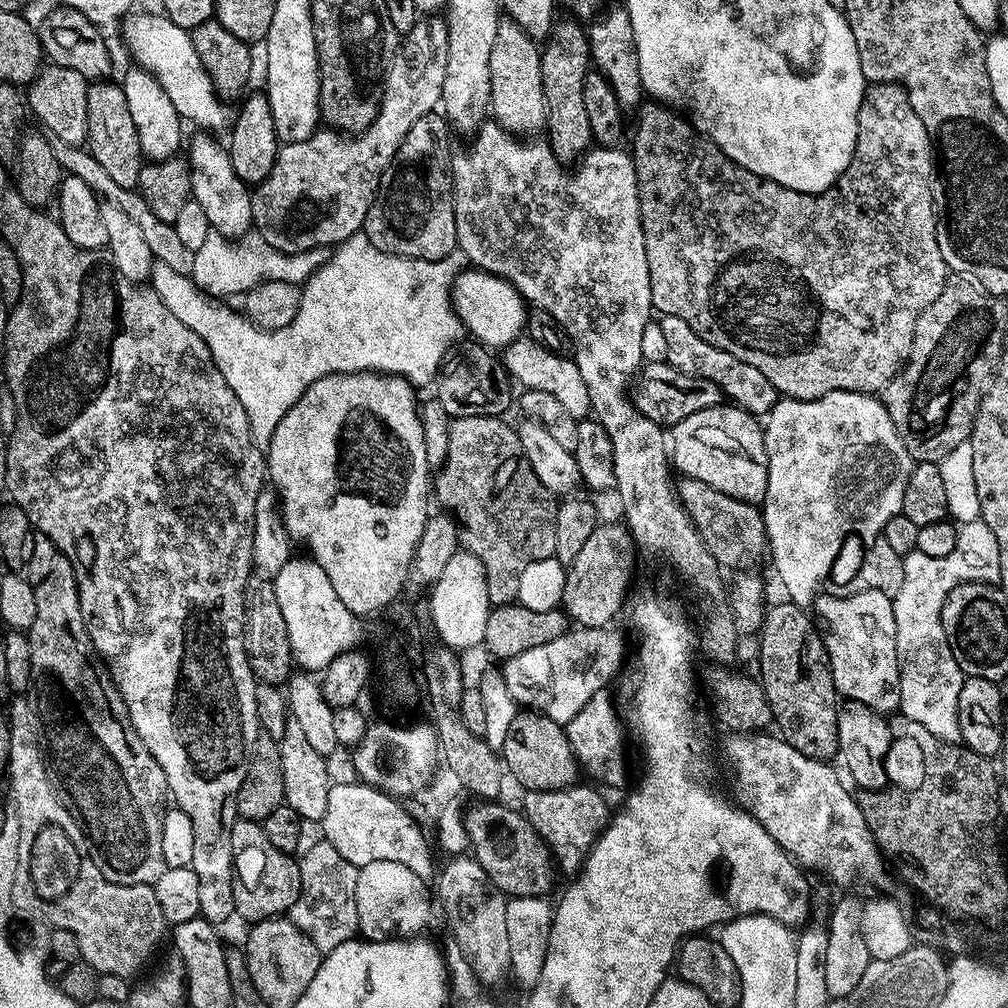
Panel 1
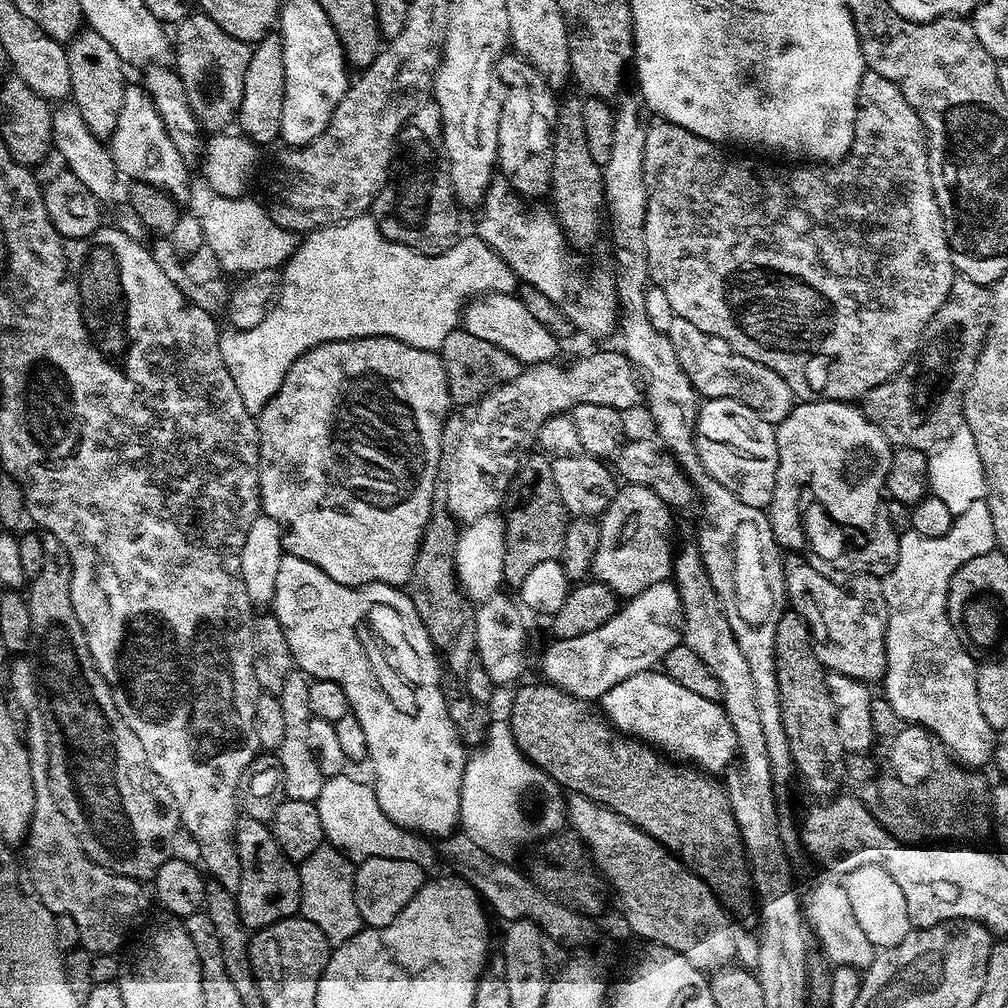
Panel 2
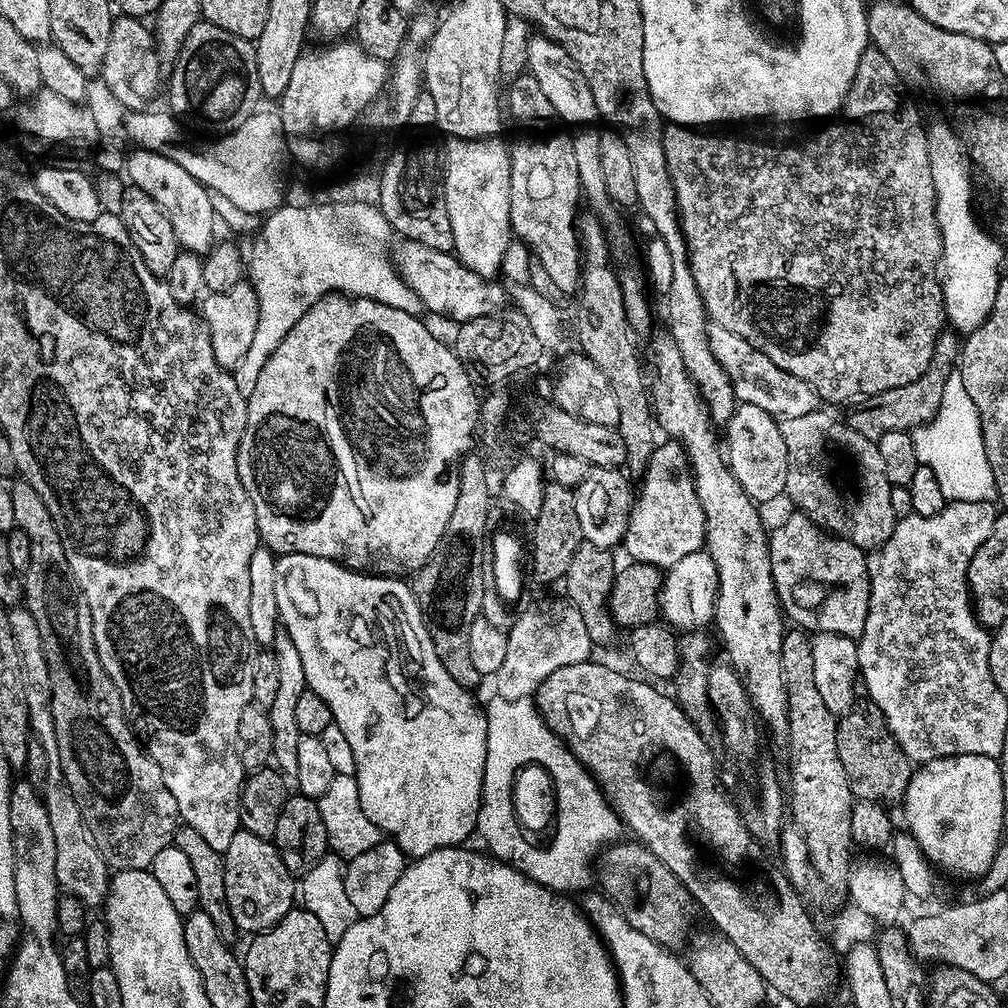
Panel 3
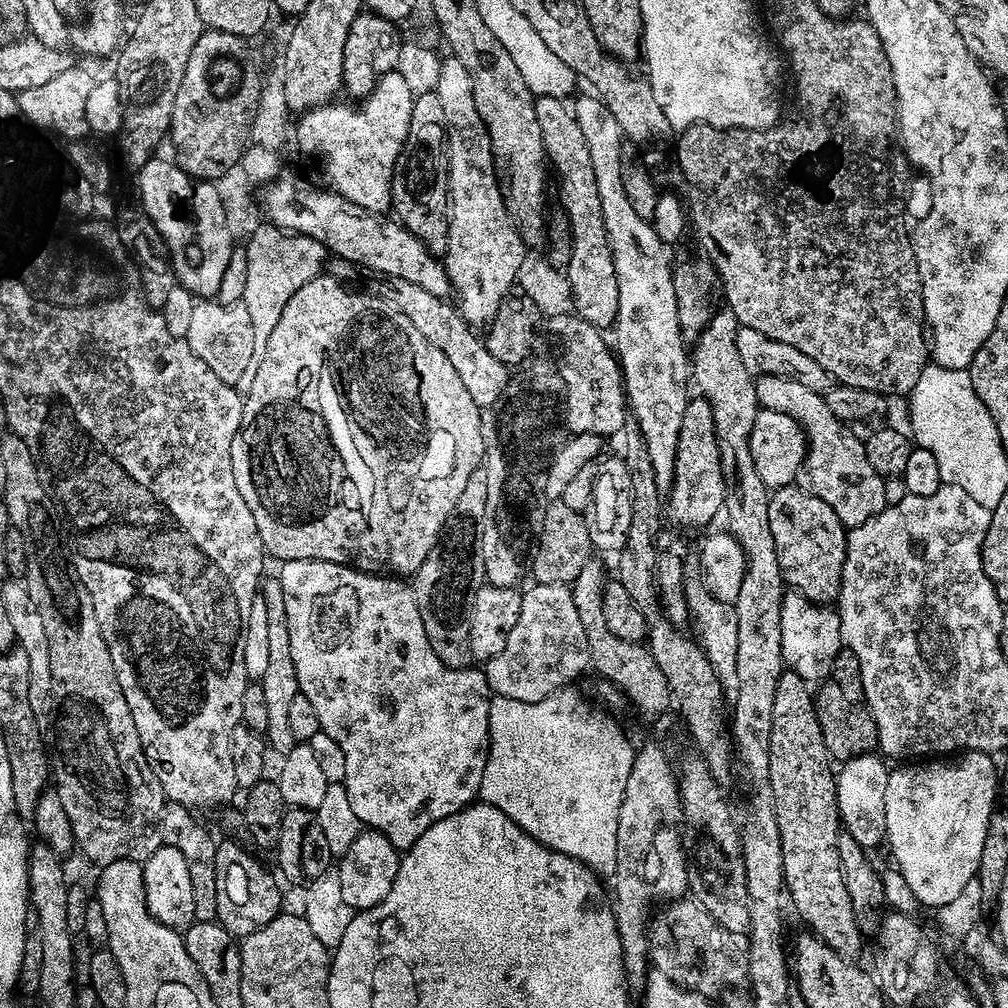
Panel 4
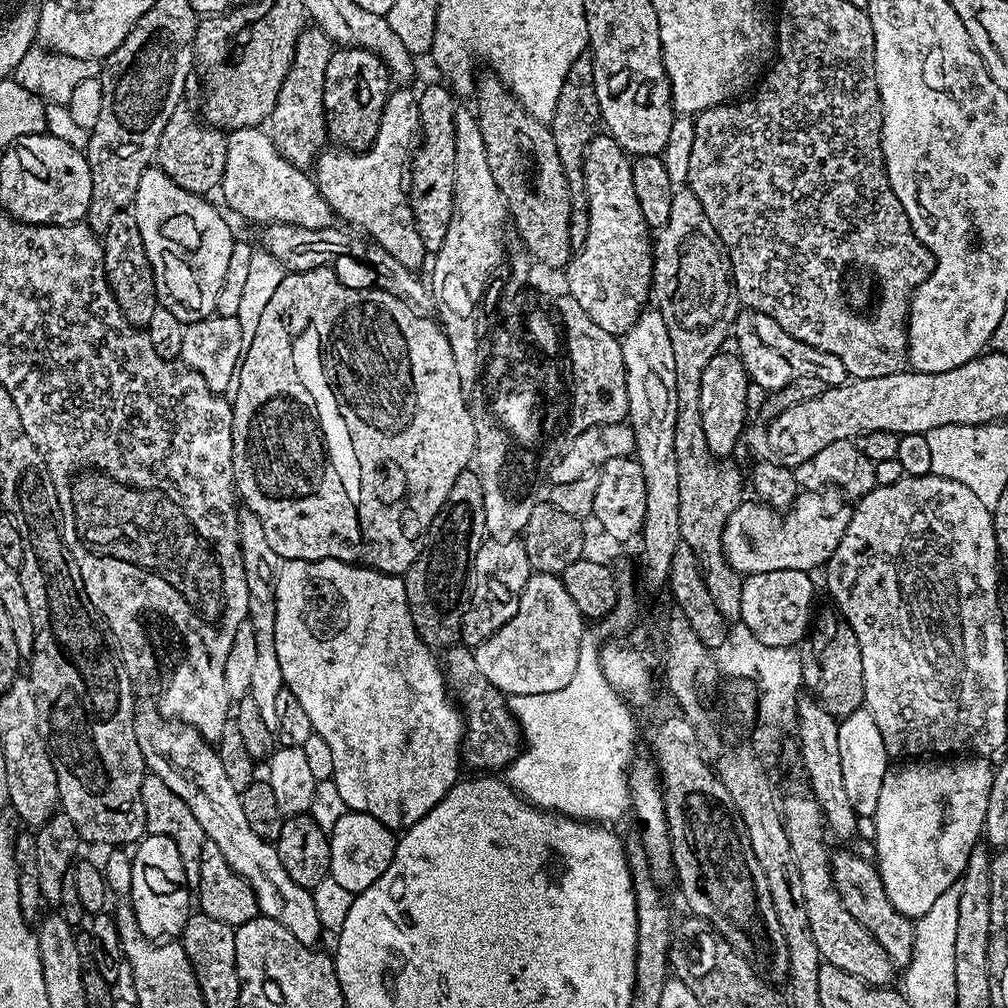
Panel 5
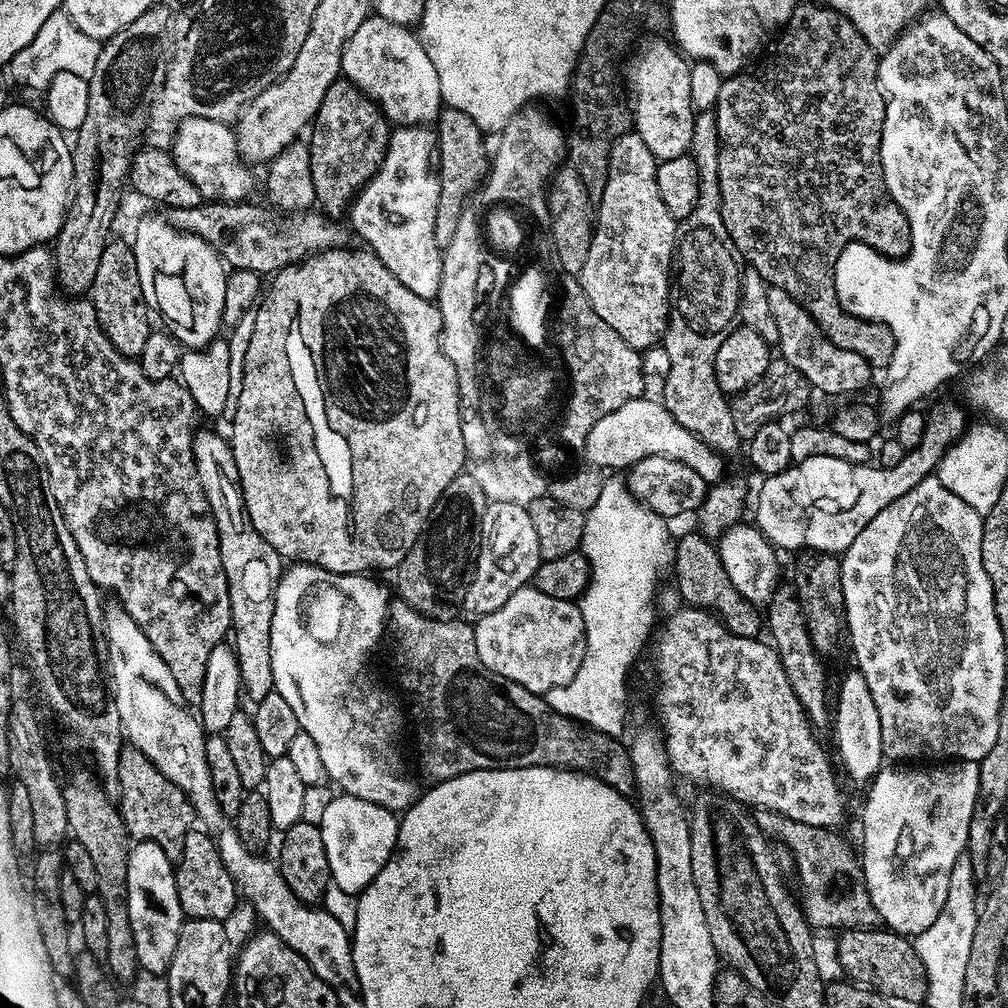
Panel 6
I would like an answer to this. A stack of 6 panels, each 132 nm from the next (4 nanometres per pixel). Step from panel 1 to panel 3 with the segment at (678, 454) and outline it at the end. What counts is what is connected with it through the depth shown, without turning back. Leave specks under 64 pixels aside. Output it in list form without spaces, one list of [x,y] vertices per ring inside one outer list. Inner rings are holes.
[[[737,403],[736,411],[732,414],[732,419],[727,421],[728,428],[728,450],[726,446],[726,456],[730,461],[730,467],[734,478],[741,484],[745,494],[755,502],[761,500],[772,500],[775,496],[780,496],[784,492],[784,487],[788,484],[788,467],[790,461],[787,458],[786,445],[779,433],[777,417],[770,415],[766,410],[758,406]]]

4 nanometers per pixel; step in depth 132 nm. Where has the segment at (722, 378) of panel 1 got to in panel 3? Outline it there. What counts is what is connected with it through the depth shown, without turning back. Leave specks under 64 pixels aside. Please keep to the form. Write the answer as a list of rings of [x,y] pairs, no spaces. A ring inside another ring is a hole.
[[[715,322],[708,327],[708,345],[714,358],[718,358],[718,362],[726,370],[728,381],[732,383],[739,403],[758,406],[777,418],[802,416],[819,409],[817,389],[807,380],[787,372],[783,363],[776,361],[775,364],[763,352],[763,347],[746,342],[746,338]]]

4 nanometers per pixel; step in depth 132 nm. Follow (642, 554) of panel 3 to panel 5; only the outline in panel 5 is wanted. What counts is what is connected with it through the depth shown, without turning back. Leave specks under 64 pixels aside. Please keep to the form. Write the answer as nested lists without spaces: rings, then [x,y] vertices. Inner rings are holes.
[[[728,350],[717,351],[714,358],[702,370],[702,395],[698,397],[702,410],[702,428],[706,430],[706,442],[713,455],[728,458],[735,450],[744,432],[744,419],[748,416],[748,388],[750,381],[740,357]]]

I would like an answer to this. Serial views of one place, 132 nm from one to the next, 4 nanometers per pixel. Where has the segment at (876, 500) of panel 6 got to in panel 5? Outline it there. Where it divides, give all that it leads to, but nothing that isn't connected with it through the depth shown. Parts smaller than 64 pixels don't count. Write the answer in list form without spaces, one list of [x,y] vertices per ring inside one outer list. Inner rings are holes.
[[[836,490],[801,491],[795,502],[783,511],[769,504],[751,503],[740,504],[730,515],[724,530],[724,552],[733,570],[741,574],[772,570],[811,573],[814,568],[823,569],[834,550],[838,550],[838,542],[842,542],[842,534],[846,534],[853,509]],[[748,544],[752,552],[748,552]]]

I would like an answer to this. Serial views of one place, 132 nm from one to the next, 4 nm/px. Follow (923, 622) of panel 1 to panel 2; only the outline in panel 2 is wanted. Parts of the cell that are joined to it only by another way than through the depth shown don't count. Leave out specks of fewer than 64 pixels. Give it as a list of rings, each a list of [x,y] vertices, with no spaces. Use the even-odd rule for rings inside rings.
[[[979,500],[978,502],[974,502],[974,506],[970,506],[970,510],[959,513],[959,515],[953,519],[950,530],[938,538],[923,536],[911,530],[903,533],[900,537],[898,562],[894,566],[892,573],[890,573],[889,576],[883,577],[882,580],[884,585],[884,597],[888,603],[888,633],[886,634],[886,658],[888,659],[888,665],[884,667],[884,679],[882,681],[884,696],[888,699],[889,706],[904,719],[902,721],[907,722],[909,725],[920,725],[922,728],[927,729],[935,739],[940,740],[941,743],[945,745],[956,760],[963,764],[964,767],[973,770],[983,769],[983,764],[986,763],[987,760],[989,763],[989,761],[993,759],[997,733],[992,731],[990,722],[986,722],[986,717],[982,715],[982,706],[978,704],[978,682],[976,681],[977,661],[972,661],[971,654],[973,655],[973,653],[966,647],[965,641],[962,639],[960,633],[956,631],[956,628],[948,617],[948,587],[950,586],[950,578],[953,574],[966,562],[970,562],[970,558],[978,558],[978,554],[986,554],[987,552],[993,551],[996,547],[994,522],[990,518],[990,510],[984,500]]]

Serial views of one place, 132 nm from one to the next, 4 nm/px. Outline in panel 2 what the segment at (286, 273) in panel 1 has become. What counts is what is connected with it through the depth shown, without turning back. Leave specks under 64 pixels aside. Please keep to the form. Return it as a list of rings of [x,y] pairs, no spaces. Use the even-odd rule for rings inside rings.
[[[243,196],[236,200],[220,202],[217,208],[203,212],[203,234],[205,245],[211,249],[221,269],[225,272],[245,276],[251,272],[279,269],[296,252],[300,238],[297,233],[286,231],[272,220],[269,209]]]

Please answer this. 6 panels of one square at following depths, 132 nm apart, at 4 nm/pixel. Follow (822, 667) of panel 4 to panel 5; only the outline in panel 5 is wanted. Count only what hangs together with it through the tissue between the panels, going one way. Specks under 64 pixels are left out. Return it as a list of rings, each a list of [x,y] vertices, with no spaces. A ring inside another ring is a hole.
[[[772,570],[743,577],[740,619],[766,646],[795,647],[810,630],[814,611],[814,584],[811,573],[798,570]]]

